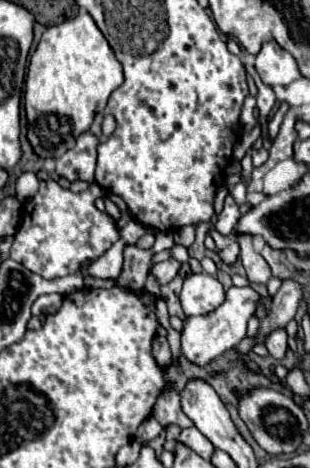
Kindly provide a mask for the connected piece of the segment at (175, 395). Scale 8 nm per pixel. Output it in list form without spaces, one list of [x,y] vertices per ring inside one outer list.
[[[168,385],[162,395],[158,397],[154,409],[152,409],[152,417],[162,425],[178,425],[178,427],[192,427],[192,421],[184,415],[182,405],[180,405],[180,391],[172,385]]]

